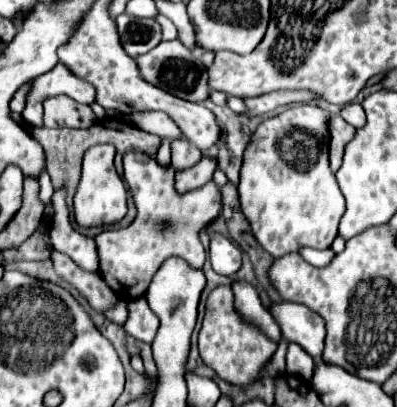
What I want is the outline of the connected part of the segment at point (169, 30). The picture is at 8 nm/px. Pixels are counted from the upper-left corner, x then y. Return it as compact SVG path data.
M157 16L157 20L159 20L159 24L163 24L163 40L175 40L175 38L179 38L179 32L177 32L175 24L169 18Z

